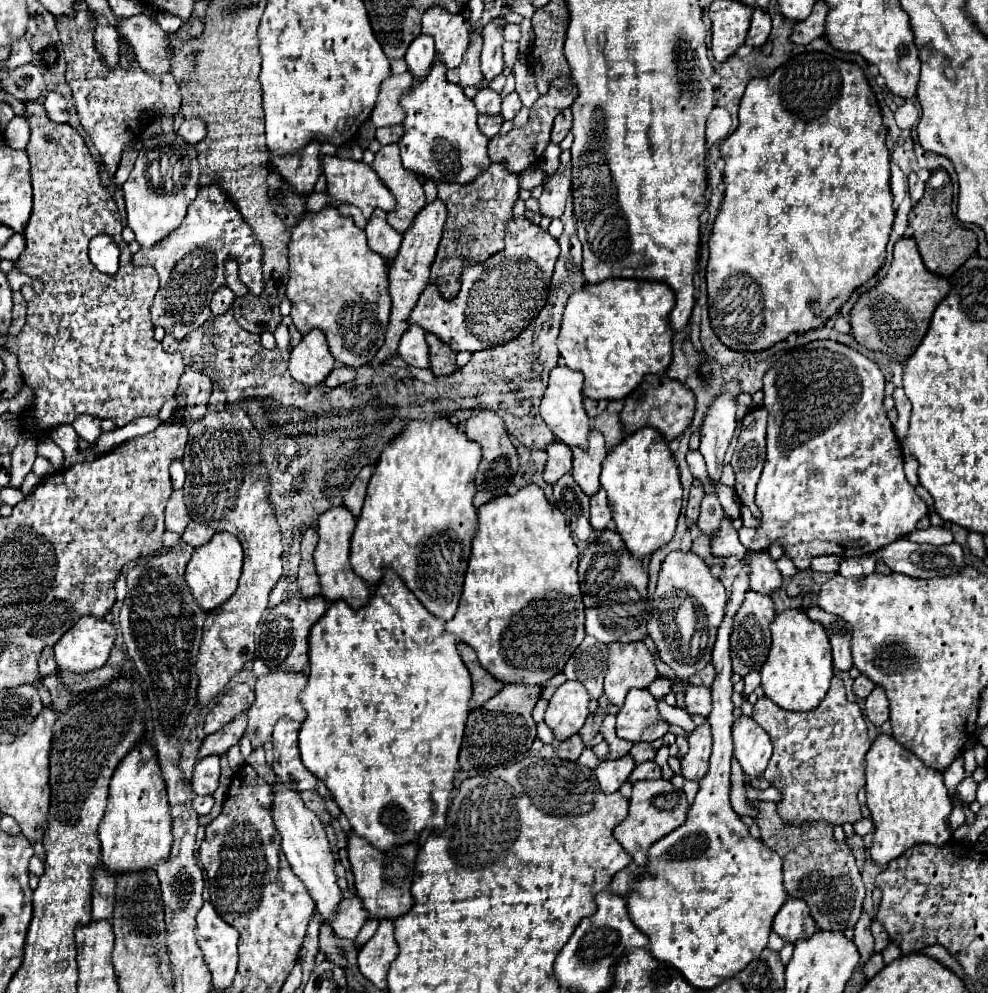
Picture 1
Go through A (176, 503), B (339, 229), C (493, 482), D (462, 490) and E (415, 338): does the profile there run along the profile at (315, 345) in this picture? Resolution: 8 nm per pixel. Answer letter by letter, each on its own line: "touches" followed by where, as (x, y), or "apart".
A: apart
B: touches (326, 342)
C: apart
D: apart
E: apart

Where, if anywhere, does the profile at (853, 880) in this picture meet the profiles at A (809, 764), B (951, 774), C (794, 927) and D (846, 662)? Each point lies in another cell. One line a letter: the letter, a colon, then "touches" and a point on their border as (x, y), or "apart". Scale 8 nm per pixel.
A: touches (784, 820)
B: apart
C: touches (809, 910)
D: apart

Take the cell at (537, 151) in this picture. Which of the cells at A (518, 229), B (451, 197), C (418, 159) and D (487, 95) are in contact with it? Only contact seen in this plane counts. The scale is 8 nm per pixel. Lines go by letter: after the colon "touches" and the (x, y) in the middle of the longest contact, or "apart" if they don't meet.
A: apart
B: touches (506, 167)
C: touches (488, 153)
D: apart

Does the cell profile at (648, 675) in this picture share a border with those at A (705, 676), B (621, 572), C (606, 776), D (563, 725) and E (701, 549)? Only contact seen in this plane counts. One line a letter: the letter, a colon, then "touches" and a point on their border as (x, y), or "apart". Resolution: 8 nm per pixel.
A: apart
B: touches (625, 642)
C: apart
D: apart
E: apart

